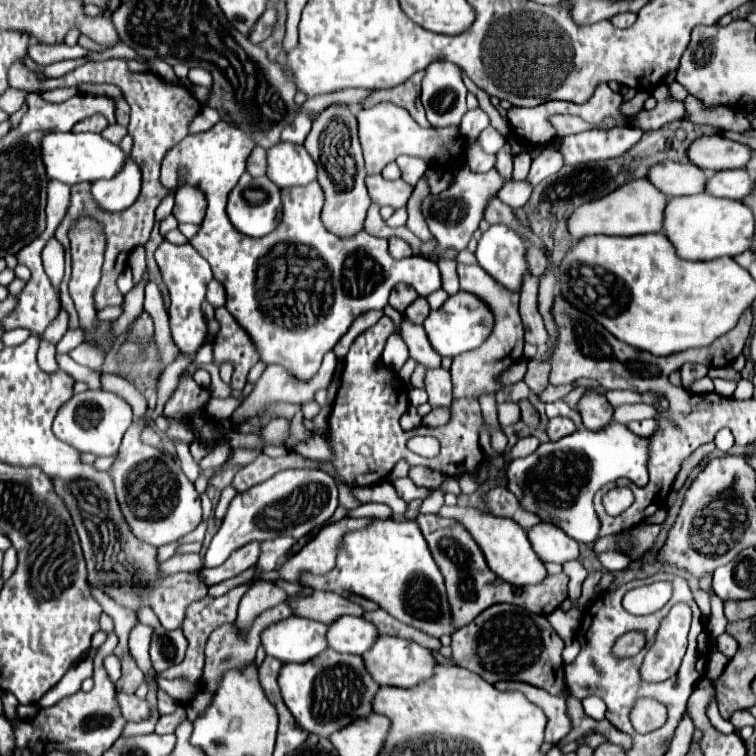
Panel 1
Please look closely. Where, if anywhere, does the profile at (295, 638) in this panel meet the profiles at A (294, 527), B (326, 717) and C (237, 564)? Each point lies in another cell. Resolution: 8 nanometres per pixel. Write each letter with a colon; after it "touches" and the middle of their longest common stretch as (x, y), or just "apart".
A: apart
B: touches (306, 660)
C: apart

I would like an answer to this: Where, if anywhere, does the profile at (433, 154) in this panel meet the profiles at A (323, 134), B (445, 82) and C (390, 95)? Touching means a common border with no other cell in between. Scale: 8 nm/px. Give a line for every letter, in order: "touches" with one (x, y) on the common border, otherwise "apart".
A: touches (360, 142)
B: touches (444, 127)
C: touches (403, 108)

